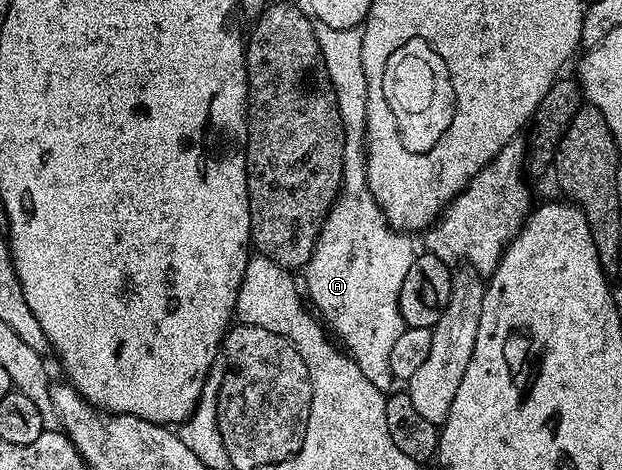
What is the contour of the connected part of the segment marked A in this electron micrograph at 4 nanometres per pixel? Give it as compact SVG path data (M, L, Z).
M314 20L313 30L315 39L319 39L319 51L323 51L323 63L327 63L327 75L331 75L331 87L335 87L335 99L339 103L339 119L343 119L345 146L343 147L341 191L337 194L331 211L325 217L311 259L305 264L303 276L305 276L305 285L309 288L308 300L312 308L324 318L335 337L337 332L336 340L344 346L349 356L359 363L359 371L363 371L363 375L367 375L367 379L371 379L371 383L385 393L392 390L395 385L395 378L391 371L391 347L395 347L395 339L399 339L399 335L407 327L399 311L399 287L403 287L403 278L407 275L407 267L411 267L415 248L413 249L412 243L405 238L408 236L404 232L394 229L389 224L379 203L375 203L371 195L371 187L367 187L367 163L365 162L367 75L363 75L361 29L336 29L327 27L327 23Z

